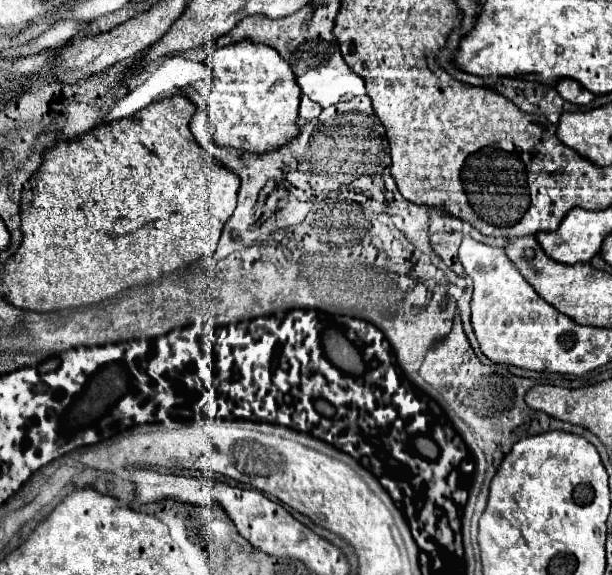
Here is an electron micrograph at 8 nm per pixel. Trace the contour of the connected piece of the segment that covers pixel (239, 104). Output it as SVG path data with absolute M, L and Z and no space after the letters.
M241 40L235 44L229 44L219 50L219 54L213 54L209 58L211 66L211 94L207 98L207 110L211 124L215 128L213 140L219 146L231 146L231 148L243 148L251 152L265 152L279 148L281 144L289 142L293 136L297 136L297 116L299 116L299 94L301 88L297 86L295 74L291 72L291 66L287 60L281 58L281 54L267 46L267 44L255 44L251 40Z

